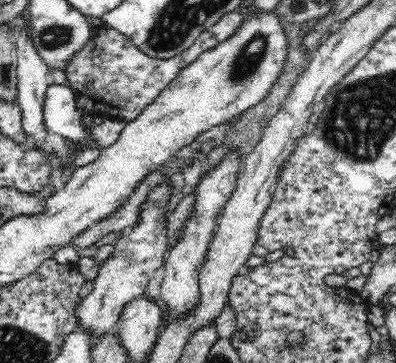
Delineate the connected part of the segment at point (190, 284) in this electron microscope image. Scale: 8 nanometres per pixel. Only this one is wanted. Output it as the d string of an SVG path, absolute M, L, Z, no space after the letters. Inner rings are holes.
M231 151L200 179L194 190L195 211L185 221L176 244L169 249L169 257L165 266L165 277L161 283L160 297L171 307L169 319L185 316L200 302L199 272L209 251L213 233L217 227L217 219L224 210L227 201L235 192L238 183L240 153Z

